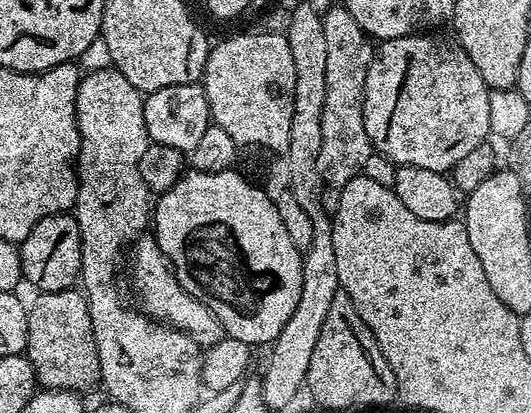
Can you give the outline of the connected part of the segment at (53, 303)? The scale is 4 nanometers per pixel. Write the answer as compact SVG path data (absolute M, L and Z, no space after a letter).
M82 291L39 292L35 301L30 301L27 310L27 360L33 366L36 381L44 389L56 392L87 394L94 384L100 383L97 342L93 338L93 322L89 314L87 297Z

